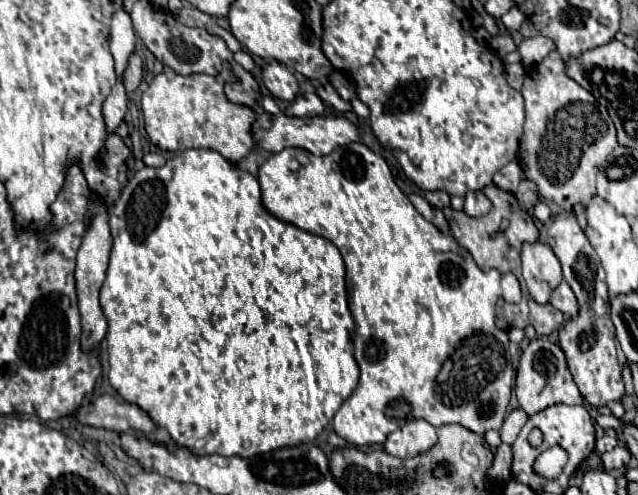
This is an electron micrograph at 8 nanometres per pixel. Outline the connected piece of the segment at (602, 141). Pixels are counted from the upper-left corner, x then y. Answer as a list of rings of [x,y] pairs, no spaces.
[[[556,51],[548,53],[542,63],[526,69],[520,93],[526,101],[526,123],[522,135],[522,169],[526,177],[536,181],[538,193],[544,199],[554,201],[564,211],[572,211],[578,203],[586,207],[590,197],[596,193],[596,169],[618,145],[612,119],[608,113],[598,109],[598,101],[594,101],[590,91],[566,75],[564,63]]]

